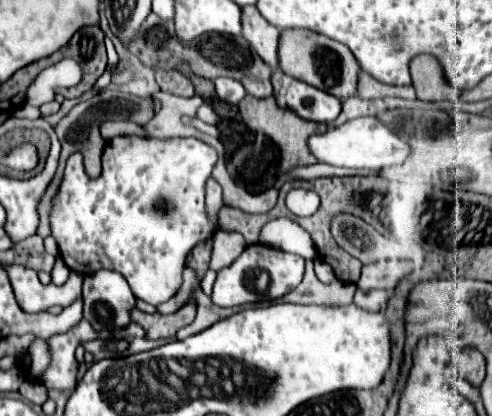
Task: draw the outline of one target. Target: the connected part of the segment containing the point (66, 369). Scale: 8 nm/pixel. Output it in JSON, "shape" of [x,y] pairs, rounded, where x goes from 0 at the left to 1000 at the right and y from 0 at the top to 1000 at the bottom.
{"shape":[[[167,767],[163,784],[154,784],[154,793],[142,793],[142,798],[134,798],[134,803],[114,803],[114,808],[106,808],[106,813],[98,817],[102,841],[106,841],[106,870],[102,870],[98,889],[85,899],[85,923],[89,923],[98,938],[106,938],[106,933],[118,933],[118,938],[150,938],[150,928],[154,928],[154,889],[159,889],[159,870],[154,870],[154,861],[150,861],[154,832],[159,832],[167,817],[220,817],[222,805],[228,808],[234,793],[236,791],[228,793],[226,800],[222,800],[222,793],[195,798],[179,772]]]}

